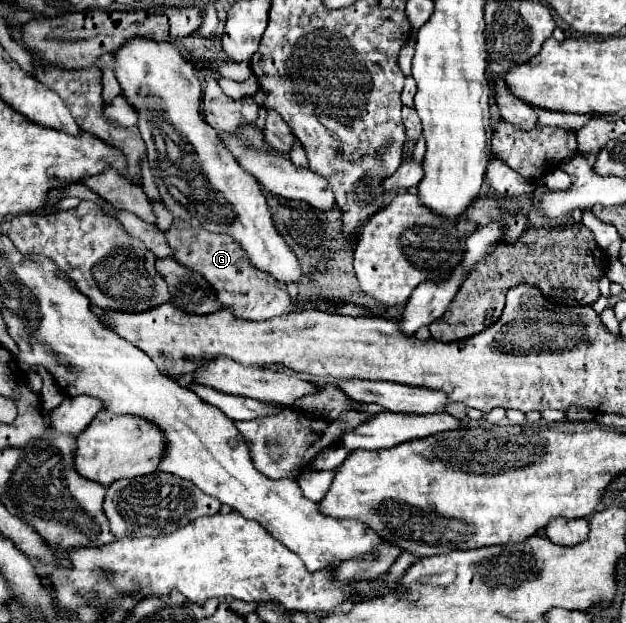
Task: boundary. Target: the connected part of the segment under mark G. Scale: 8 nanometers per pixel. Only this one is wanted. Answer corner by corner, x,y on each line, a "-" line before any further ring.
174,220
174,226
166,232
166,240
174,250
174,258
180,264
200,272
216,290
216,298
222,306
230,308
234,314
246,320
268,320
278,314
294,312
298,306
292,304
286,284
278,284
266,272
254,268
242,246
230,234
214,234
206,232
204,228
194,228
184,220

